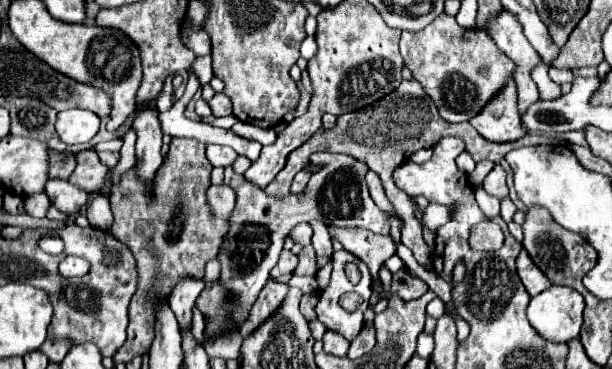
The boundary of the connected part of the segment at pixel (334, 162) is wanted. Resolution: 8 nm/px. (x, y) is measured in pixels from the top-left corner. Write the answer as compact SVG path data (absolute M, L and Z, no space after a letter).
M313 153L309 161L323 165L323 169L311 175L307 189L303 193L287 195L283 199L269 197L263 189L245 181L243 175L237 175L233 167L225 169L225 185L229 185L237 193L237 203L229 219L229 233L225 235L223 247L219 251L219 259L221 259L219 279L239 301L239 307L233 315L235 327L239 327L247 319L251 305L255 303L259 291L269 279L269 271L275 267L279 259L285 237L291 233L291 229L297 223L319 219L325 225L357 227L357 229L367 229L371 233L389 235L389 231L385 231L387 213L383 213L373 203L367 191L367 183L365 183L367 165L363 161L339 153Z

